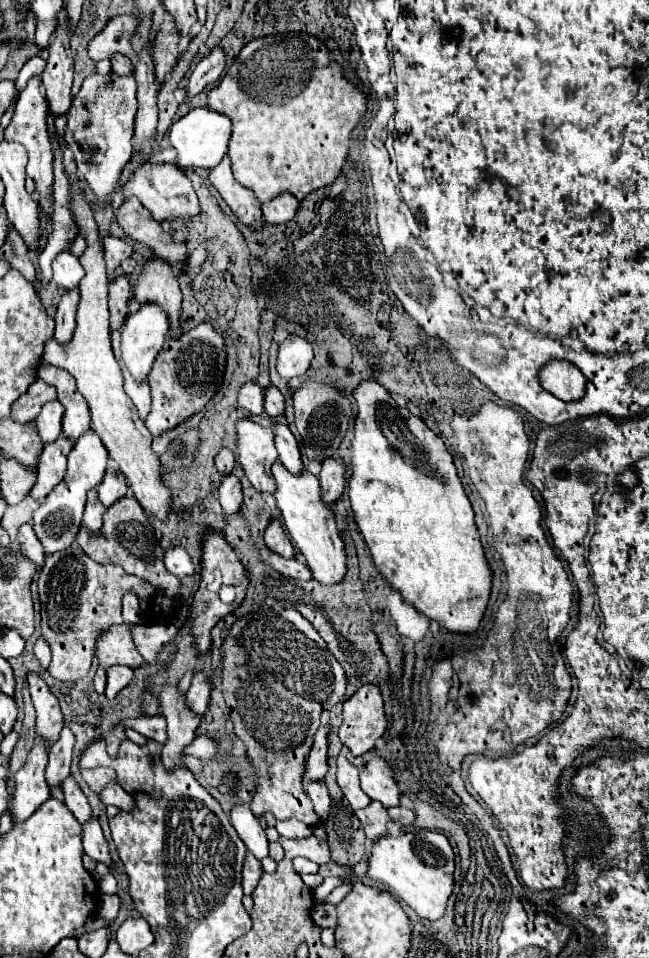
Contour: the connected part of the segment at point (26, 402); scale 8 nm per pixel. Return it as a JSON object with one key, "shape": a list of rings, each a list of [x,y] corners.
{"shape":[[[37,379],[25,395],[21,395],[13,407],[11,407],[11,419],[17,423],[29,423],[39,415],[39,409],[51,401],[57,399],[57,393],[51,385],[45,385],[45,381]]]}

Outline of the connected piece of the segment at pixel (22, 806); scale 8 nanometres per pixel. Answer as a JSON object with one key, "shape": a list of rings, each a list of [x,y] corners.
{"shape":[[[37,737],[33,749],[27,755],[25,765],[15,773],[15,799],[11,801],[11,813],[15,821],[25,821],[43,801],[47,801],[49,785],[45,781],[47,765],[47,741]]]}

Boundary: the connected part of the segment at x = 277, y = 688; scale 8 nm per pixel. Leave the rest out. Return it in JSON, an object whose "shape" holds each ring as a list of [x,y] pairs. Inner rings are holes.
{"shape":[[[295,609],[267,611],[267,615],[251,615],[243,623],[235,623],[223,639],[223,669],[221,695],[227,705],[235,735],[245,743],[247,757],[255,769],[255,793],[251,811],[259,817],[270,811],[277,819],[299,819],[305,825],[317,825],[311,801],[303,791],[303,761],[311,749],[313,735],[319,729],[319,719],[325,709],[331,709],[345,693],[345,671],[339,661],[327,651],[325,641],[313,625]]]}

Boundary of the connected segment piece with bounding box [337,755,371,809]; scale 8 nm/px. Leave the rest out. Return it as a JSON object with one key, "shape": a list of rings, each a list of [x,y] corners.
{"shape":[[[345,755],[337,757],[337,783],[339,783],[343,795],[347,797],[347,801],[351,803],[353,809],[363,809],[371,801],[359,787],[359,771],[357,771],[357,767],[351,765]]]}

